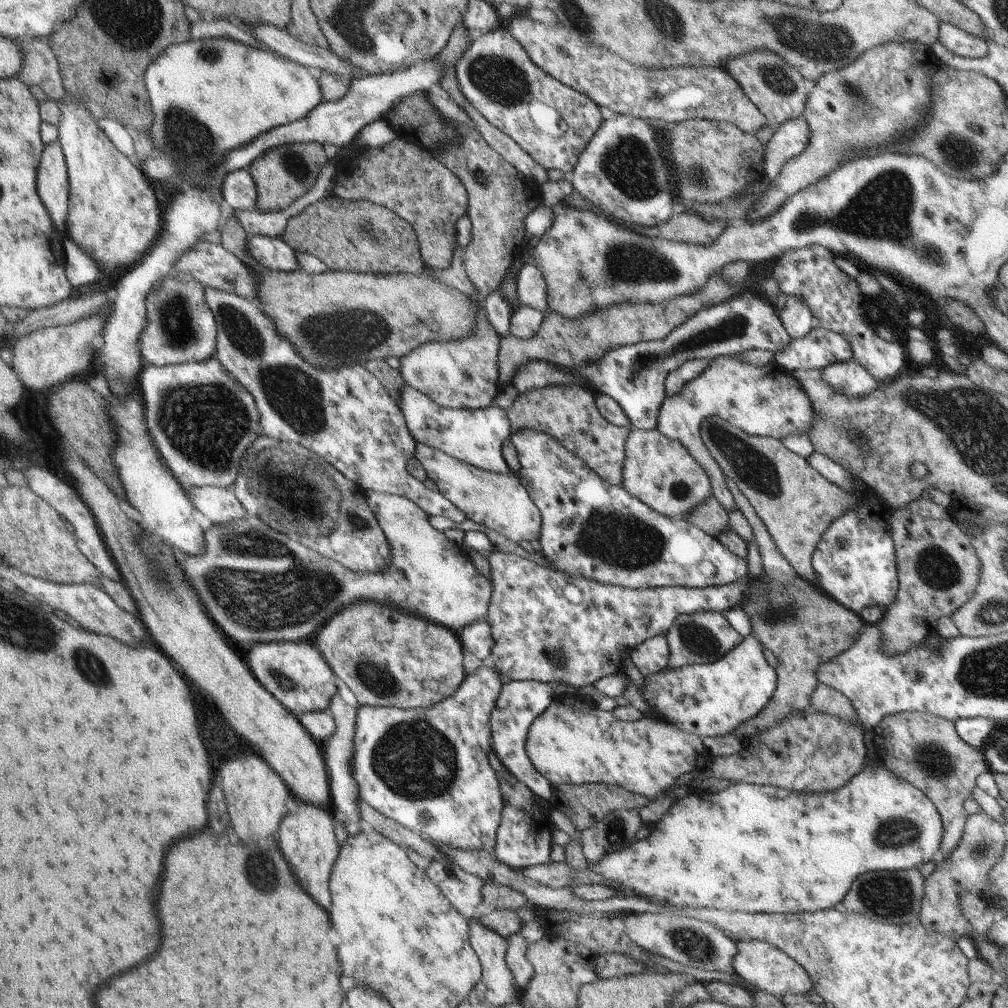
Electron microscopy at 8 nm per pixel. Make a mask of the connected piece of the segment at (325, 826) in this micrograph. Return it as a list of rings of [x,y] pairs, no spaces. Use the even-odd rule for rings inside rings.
[[[295,798],[292,808],[288,815],[282,821],[282,850],[292,862],[298,878],[302,880],[304,888],[326,908],[332,908],[332,884],[333,872],[340,862],[341,846],[334,826],[334,810],[331,808],[321,807],[300,798]]]

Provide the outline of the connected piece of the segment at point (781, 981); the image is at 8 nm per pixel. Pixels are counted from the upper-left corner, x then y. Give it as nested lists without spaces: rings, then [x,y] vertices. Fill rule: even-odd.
[[[742,939],[736,941],[738,952],[733,960],[733,967],[751,989],[760,990],[775,997],[783,997],[786,994],[805,994],[812,991],[814,984],[809,973],[802,968],[802,965],[795,961],[789,953],[776,948],[769,942],[760,939]]]

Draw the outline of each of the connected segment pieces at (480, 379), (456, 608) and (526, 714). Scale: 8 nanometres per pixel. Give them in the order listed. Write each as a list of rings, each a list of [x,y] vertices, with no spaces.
[[[484,309],[474,320],[475,332],[469,339],[443,343],[426,343],[400,358],[399,373],[403,382],[423,392],[441,407],[483,409],[490,407],[499,391],[498,349],[500,335],[487,320]]]
[[[370,491],[366,494],[369,507],[373,509],[377,521],[384,529],[385,535],[388,537],[389,547],[392,549],[393,559],[383,573],[357,573],[347,569],[346,565],[341,562],[330,560],[330,557],[326,557],[323,553],[310,548],[304,542],[294,540],[287,533],[275,529],[273,525],[262,520],[262,517],[254,514],[246,516],[245,519],[235,520],[234,523],[213,525],[205,530],[208,548],[201,555],[190,555],[179,566],[198,596],[204,600],[208,614],[214,616],[214,620],[224,628],[224,632],[230,638],[234,638],[234,642],[238,642],[238,644],[248,644],[248,642],[300,642],[308,640],[307,638],[310,638],[312,634],[316,634],[318,630],[321,630],[317,634],[316,645],[330,662],[337,675],[343,680],[344,685],[354,692],[362,705],[369,707],[388,706],[401,709],[432,707],[440,703],[441,700],[448,699],[449,696],[454,695],[460,688],[460,684],[464,682],[462,646],[460,646],[460,640],[448,628],[462,631],[470,623],[488,619],[488,612],[492,607],[490,602],[490,596],[493,596],[492,582],[472,566],[472,562],[462,554],[462,550],[458,546],[450,544],[441,531],[436,532],[436,528],[430,526],[428,514],[424,514],[424,511],[410,499],[400,495],[391,495],[390,493]]]
[[[510,681],[500,694],[497,706],[492,712],[492,738],[494,739],[494,753],[499,758],[508,773],[512,773],[519,781],[522,781],[534,794],[541,796],[547,802],[550,800],[551,782],[546,776],[537,772],[528,752],[528,732],[532,724],[538,719],[542,711],[552,704],[555,698],[554,691],[548,683],[542,681]]]

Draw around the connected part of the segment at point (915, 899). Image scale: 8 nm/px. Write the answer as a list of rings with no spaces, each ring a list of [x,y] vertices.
[[[917,868],[869,872],[868,876],[862,876],[862,880],[858,880],[858,884],[854,884],[854,892],[843,898],[841,904],[848,912],[865,916],[872,922],[885,925],[912,925],[919,922],[924,879]]]

